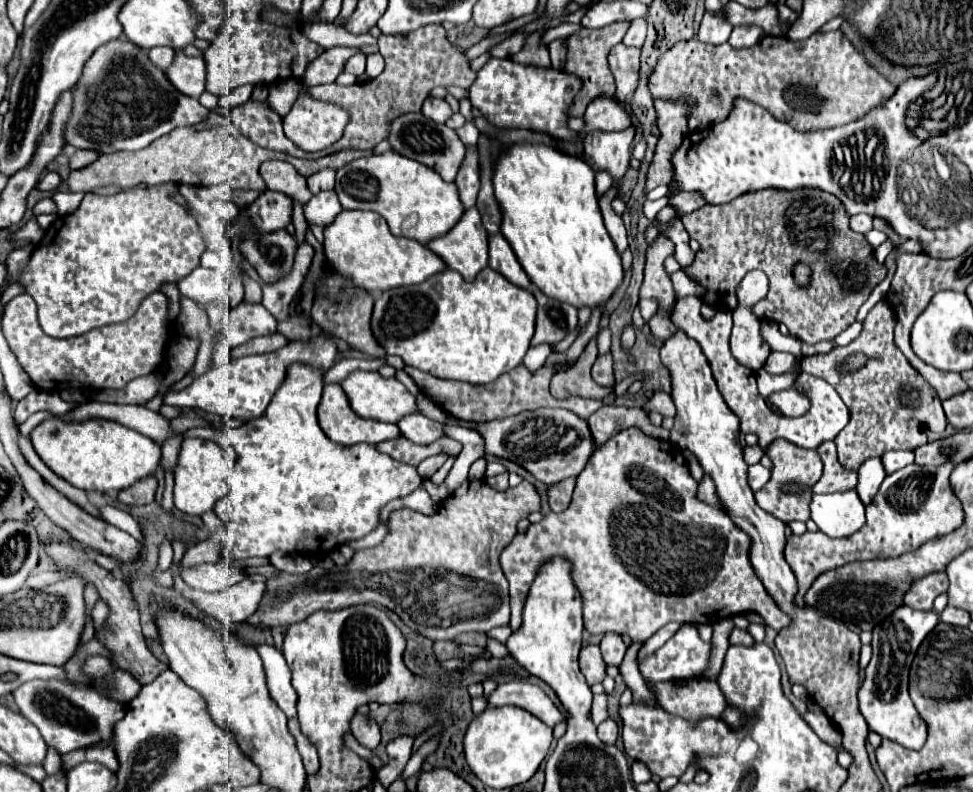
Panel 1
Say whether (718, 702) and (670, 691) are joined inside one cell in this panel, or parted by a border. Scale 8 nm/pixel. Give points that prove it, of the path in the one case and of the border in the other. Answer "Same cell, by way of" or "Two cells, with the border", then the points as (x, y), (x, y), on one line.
Same cell, by way of (694, 697)

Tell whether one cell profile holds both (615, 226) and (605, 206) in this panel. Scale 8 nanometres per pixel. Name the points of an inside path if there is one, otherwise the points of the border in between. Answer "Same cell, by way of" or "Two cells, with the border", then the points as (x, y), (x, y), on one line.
Same cell, by way of (608, 216)

